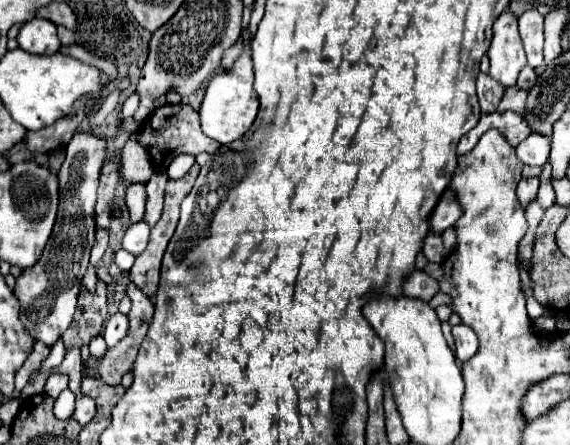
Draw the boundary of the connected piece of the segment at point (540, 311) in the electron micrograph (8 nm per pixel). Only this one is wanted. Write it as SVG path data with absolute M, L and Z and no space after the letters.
M527 296L527 314L529 314L531 320L535 320L539 316L551 316L551 310L545 308L545 306L541 306L539 302L535 302L533 296Z

